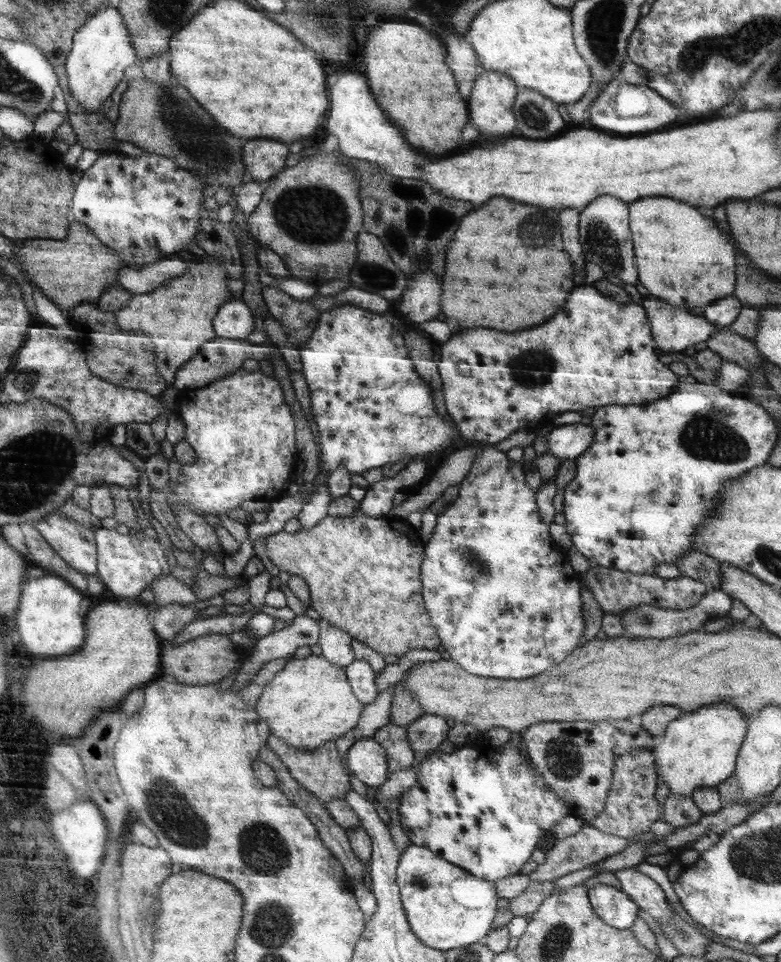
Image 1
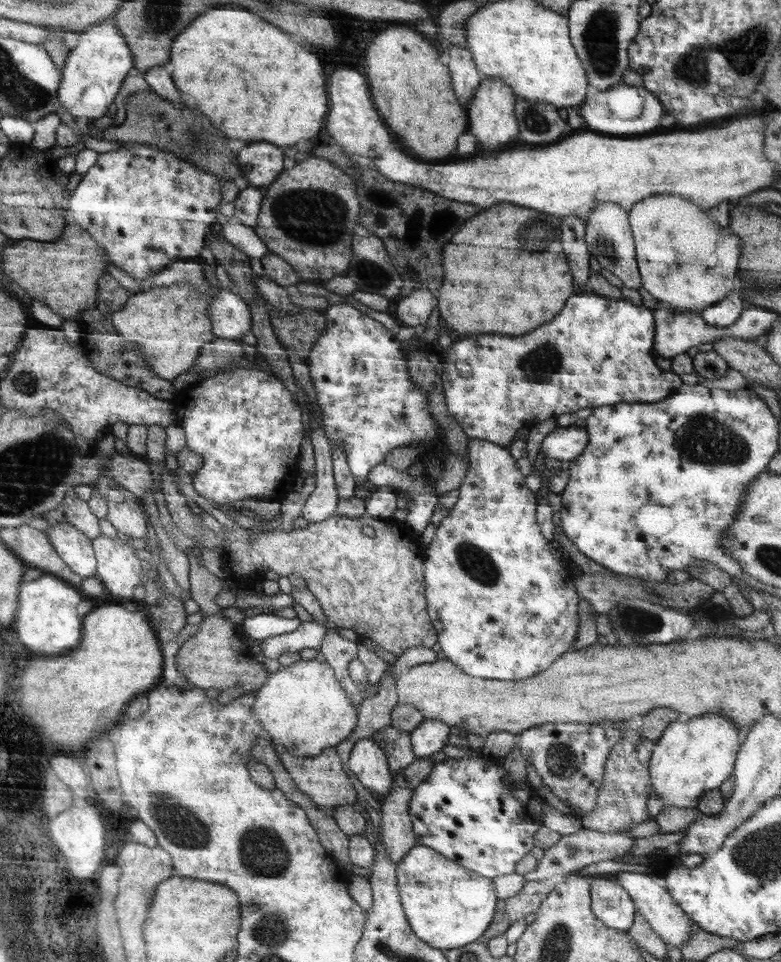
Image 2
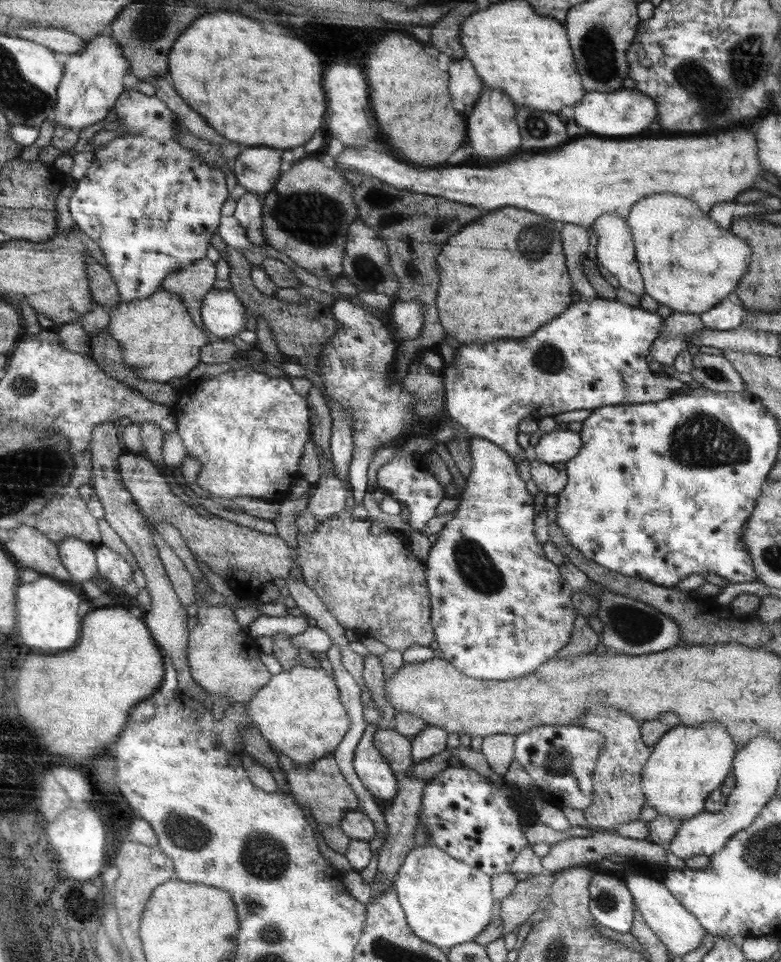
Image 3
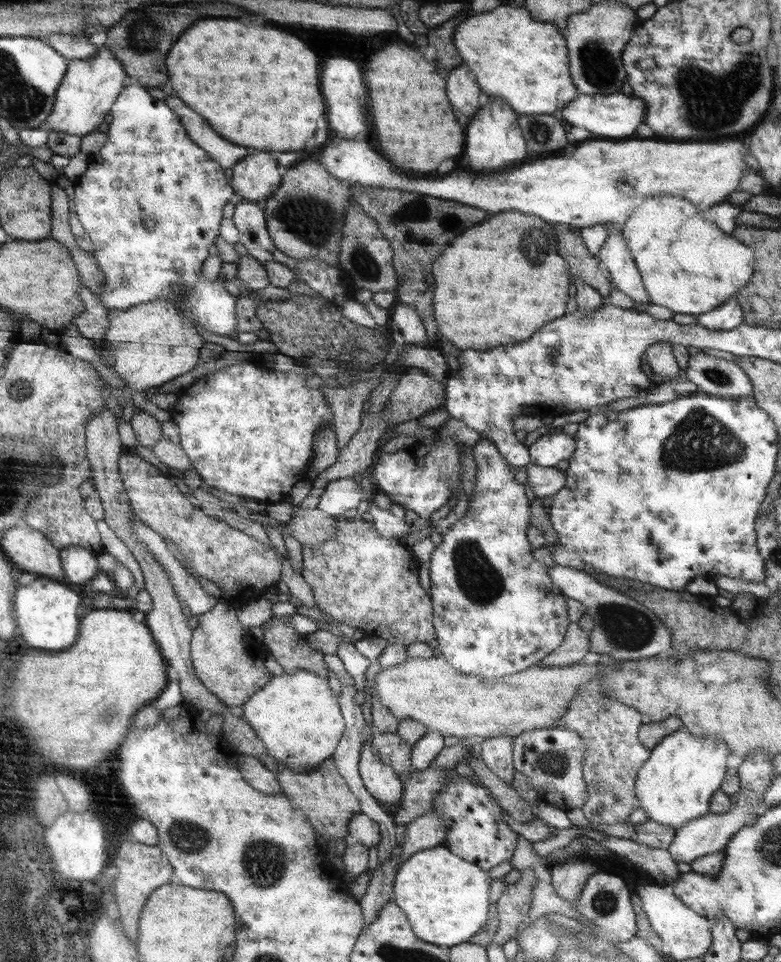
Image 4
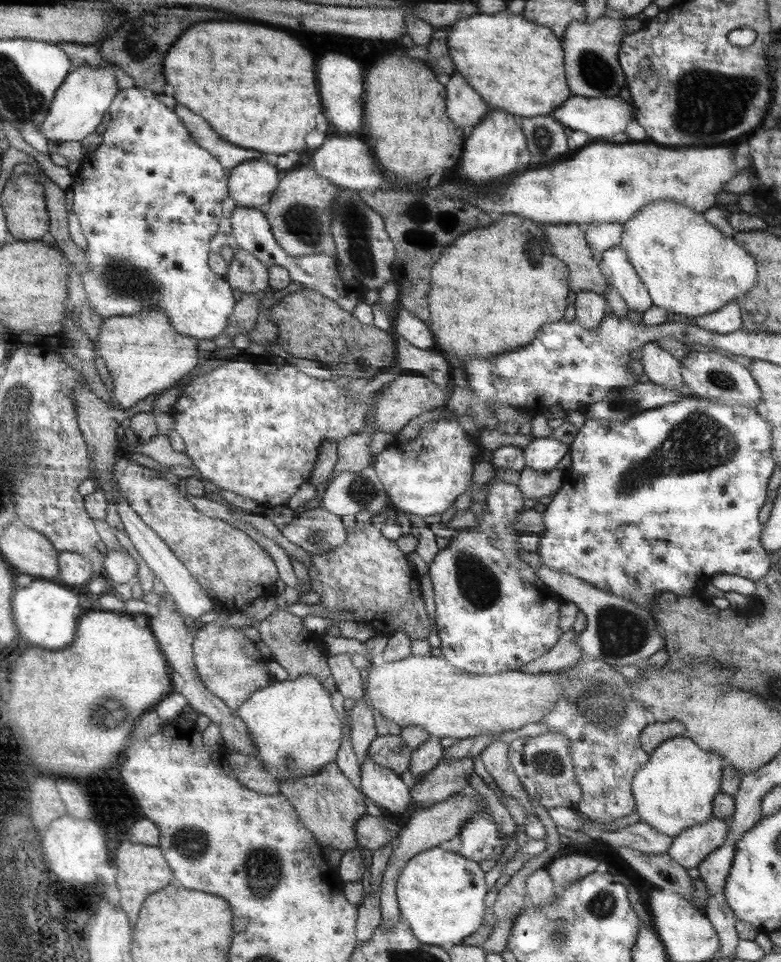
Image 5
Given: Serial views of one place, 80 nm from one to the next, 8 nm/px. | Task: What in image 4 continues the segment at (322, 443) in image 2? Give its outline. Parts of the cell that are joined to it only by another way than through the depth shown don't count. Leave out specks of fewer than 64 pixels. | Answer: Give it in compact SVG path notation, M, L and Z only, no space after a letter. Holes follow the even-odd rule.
M364 471L360 483L354 478L339 479L325 486L317 508L330 516L340 518L346 510L357 508L360 500L374 502L374 496L381 492L369 471Z

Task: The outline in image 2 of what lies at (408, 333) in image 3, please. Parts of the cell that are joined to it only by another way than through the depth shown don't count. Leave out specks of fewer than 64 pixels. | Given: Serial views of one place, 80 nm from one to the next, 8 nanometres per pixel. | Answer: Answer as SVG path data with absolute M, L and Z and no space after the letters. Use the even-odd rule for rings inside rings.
M422 285L414 288L409 295L402 297L394 308L394 314L398 323L415 327L426 323L434 310L436 310L436 294L426 285Z

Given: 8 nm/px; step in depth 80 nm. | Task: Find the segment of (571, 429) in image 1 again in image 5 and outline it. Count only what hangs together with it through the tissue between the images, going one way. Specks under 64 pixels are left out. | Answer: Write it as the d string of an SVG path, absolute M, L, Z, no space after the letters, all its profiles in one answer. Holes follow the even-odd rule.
M535 437L525 448L526 467L548 472L554 470L562 458L568 456L569 446L553 437Z

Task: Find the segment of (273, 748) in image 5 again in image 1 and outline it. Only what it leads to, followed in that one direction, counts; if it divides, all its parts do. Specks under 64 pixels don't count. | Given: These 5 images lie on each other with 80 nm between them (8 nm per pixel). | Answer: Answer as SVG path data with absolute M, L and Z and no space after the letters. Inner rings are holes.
M313 653L305 658L288 660L288 664L277 673L265 686L260 700L257 702L257 713L268 723L272 735L283 738L290 746L298 750L314 750L325 742L335 741L338 737L352 730L360 720L365 703L358 700L345 675L345 669L336 666L322 655Z

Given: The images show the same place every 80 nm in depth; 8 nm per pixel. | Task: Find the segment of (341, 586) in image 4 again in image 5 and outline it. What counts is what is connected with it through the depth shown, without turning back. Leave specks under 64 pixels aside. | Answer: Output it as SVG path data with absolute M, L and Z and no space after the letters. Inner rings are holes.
M356 522L347 528L347 539L343 545L333 548L329 553L311 554L308 576L311 590L320 596L319 603L329 612L349 614L354 622L371 626L376 634L392 636L405 632L412 641L429 637L432 623L425 597L420 594L421 588L418 588L416 574L412 572L406 554L396 546L396 541L382 536L377 522L371 526L360 526Z

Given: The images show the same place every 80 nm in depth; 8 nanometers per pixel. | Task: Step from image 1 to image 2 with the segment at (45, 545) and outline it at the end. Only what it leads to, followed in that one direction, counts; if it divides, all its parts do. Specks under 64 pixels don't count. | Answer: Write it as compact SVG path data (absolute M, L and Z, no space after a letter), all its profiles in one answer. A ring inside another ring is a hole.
M20 525L17 530L18 547L14 550L28 566L58 574L58 578L66 578L66 582L74 582L74 586L82 584L82 577L60 557L45 531L29 525Z

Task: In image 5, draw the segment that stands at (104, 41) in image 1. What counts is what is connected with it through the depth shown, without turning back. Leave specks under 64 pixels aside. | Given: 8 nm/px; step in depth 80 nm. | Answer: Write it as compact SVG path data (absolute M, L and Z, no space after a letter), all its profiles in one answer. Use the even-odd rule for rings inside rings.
M108 63L105 67L79 66L73 68L54 95L48 114L39 129L51 141L82 141L96 132L104 114L111 108L114 96L120 92L116 80L117 66Z

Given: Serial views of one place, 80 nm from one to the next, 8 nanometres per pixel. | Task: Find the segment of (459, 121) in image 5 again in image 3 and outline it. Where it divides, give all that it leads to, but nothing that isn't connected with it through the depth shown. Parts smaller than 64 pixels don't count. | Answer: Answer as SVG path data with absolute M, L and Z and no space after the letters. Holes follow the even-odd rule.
M466 56L462 60L450 62L448 70L450 70L450 94L454 94L458 110L462 110L462 114L469 115L472 106L481 95L480 90L485 86Z

